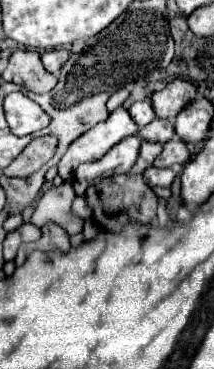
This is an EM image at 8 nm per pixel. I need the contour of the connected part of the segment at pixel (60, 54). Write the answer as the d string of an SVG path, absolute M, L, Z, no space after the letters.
M55 49L55 51L43 51L43 53L41 53L43 65L45 65L53 75L59 73L59 69L63 67L63 63L65 63L67 59L69 59L69 51L65 51L65 49Z

